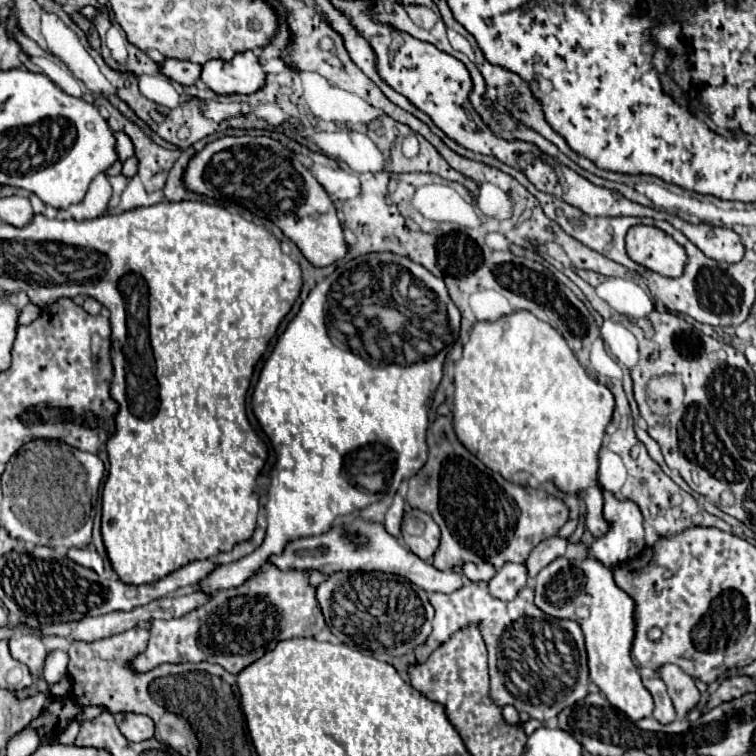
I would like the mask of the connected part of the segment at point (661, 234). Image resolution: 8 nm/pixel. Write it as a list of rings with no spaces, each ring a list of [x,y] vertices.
[[[635,225],[627,233],[627,253],[629,257],[663,275],[663,277],[681,277],[687,263],[685,249],[665,231],[651,225]]]

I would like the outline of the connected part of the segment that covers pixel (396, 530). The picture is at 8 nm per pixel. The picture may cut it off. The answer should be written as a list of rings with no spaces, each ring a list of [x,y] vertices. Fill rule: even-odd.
[[[397,493],[395,499],[393,499],[393,503],[391,503],[391,507],[389,507],[389,511],[385,513],[385,521],[383,521],[385,529],[387,529],[393,537],[399,537],[399,535],[401,535],[403,511],[405,511],[405,501],[403,501],[403,497]]]

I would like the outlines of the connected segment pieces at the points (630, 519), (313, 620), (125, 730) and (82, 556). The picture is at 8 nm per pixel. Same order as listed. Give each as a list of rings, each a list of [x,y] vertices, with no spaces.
[[[603,489],[603,497],[605,497],[603,513],[605,513],[605,519],[611,523],[611,529],[609,529],[609,533],[605,537],[595,539],[589,553],[591,553],[591,557],[599,559],[605,565],[619,565],[619,563],[625,563],[625,561],[637,557],[645,549],[643,517],[641,517],[639,507],[629,499],[619,499],[617,495],[613,495],[613,493],[605,491],[605,489]]]
[[[265,565],[243,585],[217,591],[205,605],[179,619],[155,619],[149,629],[149,647],[131,661],[131,667],[143,673],[161,663],[209,661],[237,675],[271,651],[273,643],[293,637],[313,637],[321,627],[325,623],[315,603],[315,587],[307,583],[307,571],[279,571]]]
[[[115,713],[113,715],[119,731],[129,739],[129,741],[145,741],[153,737],[153,721],[147,715],[137,715],[137,713]]]
[[[69,549],[67,557],[73,559],[75,563],[87,567],[87,569],[93,569],[93,571],[97,571],[97,573],[103,573],[103,559],[97,555],[95,549],[83,549],[83,551],[79,551],[79,549]]]

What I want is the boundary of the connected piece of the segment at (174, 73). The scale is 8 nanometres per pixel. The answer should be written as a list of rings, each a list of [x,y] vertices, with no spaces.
[[[167,59],[161,63],[163,73],[181,85],[197,85],[201,81],[201,65],[179,61],[179,59]]]

